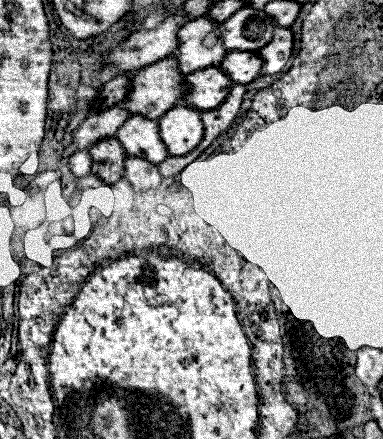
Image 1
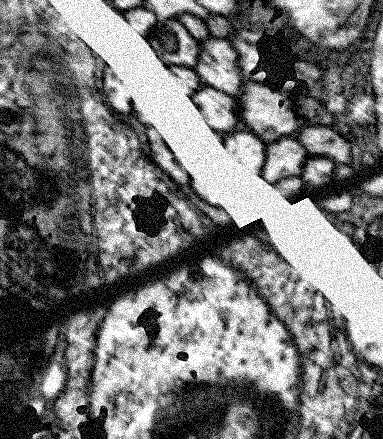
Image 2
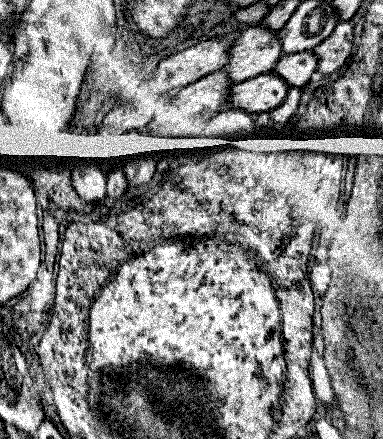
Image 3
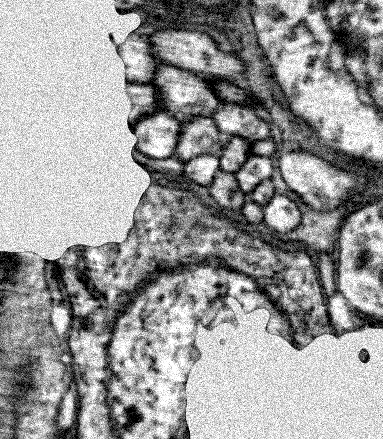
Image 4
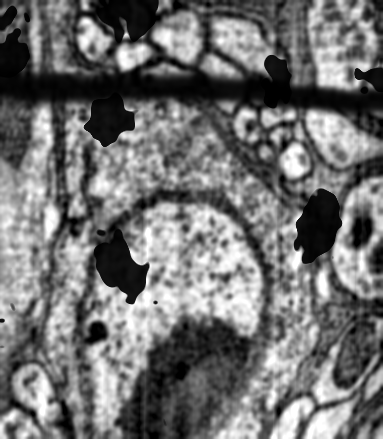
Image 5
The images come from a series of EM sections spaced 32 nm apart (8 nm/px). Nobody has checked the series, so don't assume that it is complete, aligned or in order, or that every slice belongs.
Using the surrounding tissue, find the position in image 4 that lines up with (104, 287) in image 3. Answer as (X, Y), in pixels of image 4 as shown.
(273, 301)

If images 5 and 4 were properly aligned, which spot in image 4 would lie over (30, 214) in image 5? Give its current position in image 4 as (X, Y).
(38, 320)

